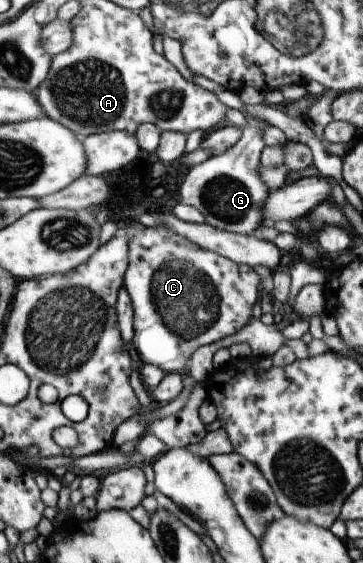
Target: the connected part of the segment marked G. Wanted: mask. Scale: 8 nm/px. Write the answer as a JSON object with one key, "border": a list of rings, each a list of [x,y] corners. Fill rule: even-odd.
{"border":[[[193,75],[193,82],[215,94],[219,101],[226,102],[231,108],[241,111],[248,120],[248,126],[241,129],[242,136],[232,148],[190,168],[181,183],[181,203],[197,208],[203,214],[204,223],[218,230],[235,235],[253,235],[259,225],[264,224],[263,204],[270,196],[270,191],[259,174],[260,157],[266,148],[259,127],[269,124],[246,114],[245,104],[240,101],[239,94],[225,89],[221,84],[199,75]]]}

